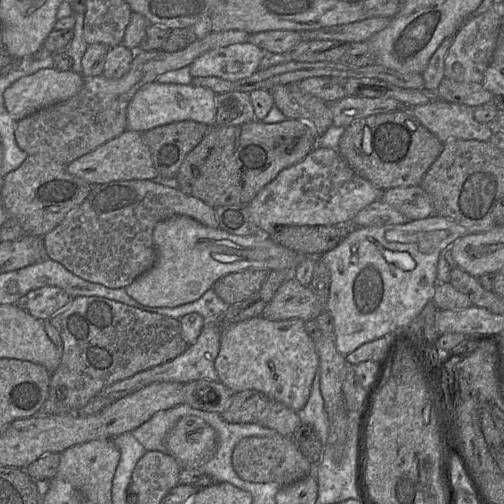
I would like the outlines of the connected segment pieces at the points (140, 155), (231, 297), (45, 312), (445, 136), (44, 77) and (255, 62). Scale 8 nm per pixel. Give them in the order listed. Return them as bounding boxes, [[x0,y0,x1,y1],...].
[[66,130,158,186],[213,269,268,305],[16,286,71,321],[411,100,495,144],[4,68,84,121],[190,42,268,81]]

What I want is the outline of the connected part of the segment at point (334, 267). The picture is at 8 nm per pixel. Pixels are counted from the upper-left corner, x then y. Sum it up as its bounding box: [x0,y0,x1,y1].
[316,215,469,356]

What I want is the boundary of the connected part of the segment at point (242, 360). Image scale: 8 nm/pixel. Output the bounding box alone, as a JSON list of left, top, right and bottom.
[215,316,318,412]

